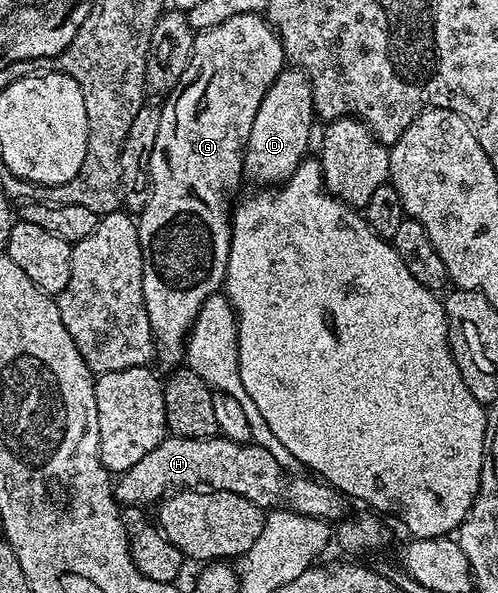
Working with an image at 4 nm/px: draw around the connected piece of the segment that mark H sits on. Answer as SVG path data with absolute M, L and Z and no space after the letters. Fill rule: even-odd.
M168 435L158 447L154 447L154 451L142 455L134 467L119 474L114 492L121 506L155 506L173 491L207 487L242 495L242 499L250 499L250 503L265 511L293 510L327 523L339 522L345 516L346 498L339 489L315 476L295 477L288 472L292 471L274 459L268 449L255 443L241 443L219 435L198 439Z

